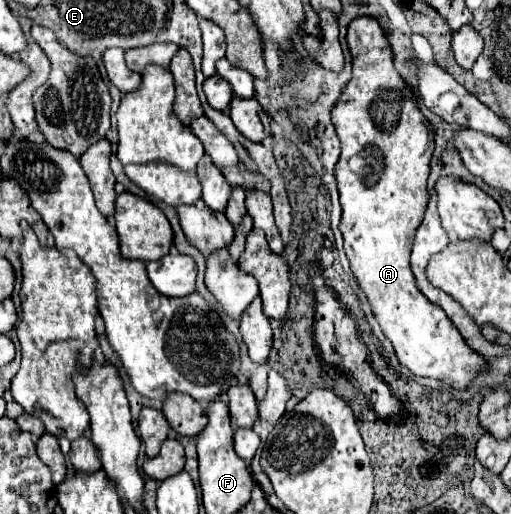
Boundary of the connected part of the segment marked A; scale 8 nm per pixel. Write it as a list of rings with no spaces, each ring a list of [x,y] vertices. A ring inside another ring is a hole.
[[[355,18],[347,30],[347,44],[357,46],[353,52],[353,78],[343,88],[343,94],[331,116],[341,140],[341,158],[335,166],[335,176],[343,208],[341,232],[345,238],[345,254],[349,258],[351,272],[359,288],[365,292],[383,334],[393,344],[397,360],[415,376],[443,380],[457,390],[469,390],[471,382],[487,370],[487,360],[469,348],[445,312],[419,292],[409,268],[413,238],[419,224],[423,222],[423,212],[429,200],[427,178],[429,162],[433,156],[431,124],[421,114],[413,94],[407,90],[405,82],[393,68],[393,54],[387,36],[375,18]]]

